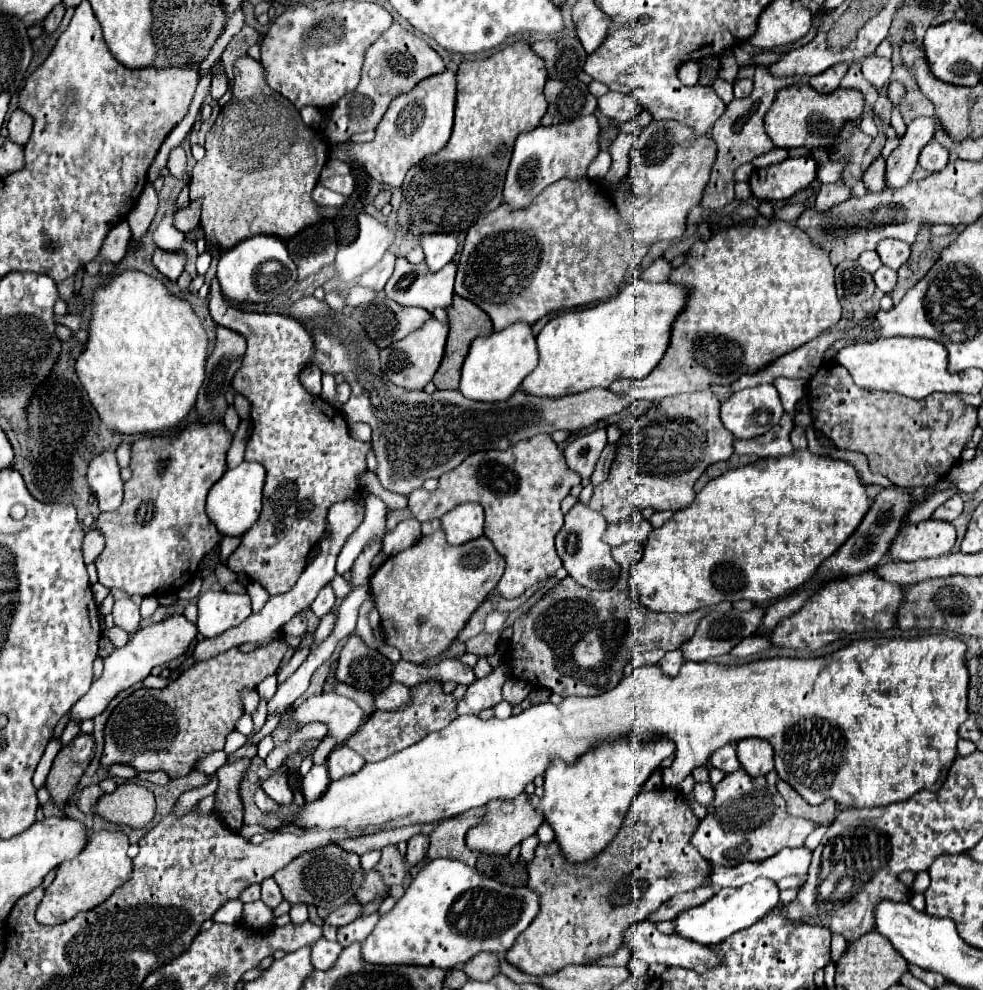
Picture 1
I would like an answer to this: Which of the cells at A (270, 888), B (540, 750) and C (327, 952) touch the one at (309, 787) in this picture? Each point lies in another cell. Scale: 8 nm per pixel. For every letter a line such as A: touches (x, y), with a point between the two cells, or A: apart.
A: apart
B: touches (321, 795)
C: apart

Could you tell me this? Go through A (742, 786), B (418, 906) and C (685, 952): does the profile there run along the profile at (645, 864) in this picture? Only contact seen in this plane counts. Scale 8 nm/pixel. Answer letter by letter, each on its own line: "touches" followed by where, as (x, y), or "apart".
A: touches (696, 847)
B: touches (530, 922)
C: touches (628, 926)

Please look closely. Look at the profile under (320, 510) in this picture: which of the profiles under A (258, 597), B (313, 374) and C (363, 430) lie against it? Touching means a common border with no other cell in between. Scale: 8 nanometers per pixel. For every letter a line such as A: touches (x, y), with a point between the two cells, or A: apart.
A: touches (261, 584)
B: touches (302, 384)
C: touches (354, 437)

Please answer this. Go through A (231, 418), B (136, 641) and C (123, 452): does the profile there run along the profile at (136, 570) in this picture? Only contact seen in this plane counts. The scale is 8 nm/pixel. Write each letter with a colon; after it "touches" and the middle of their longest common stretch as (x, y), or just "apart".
A: touches (226, 427)
B: apart
C: touches (130, 455)

